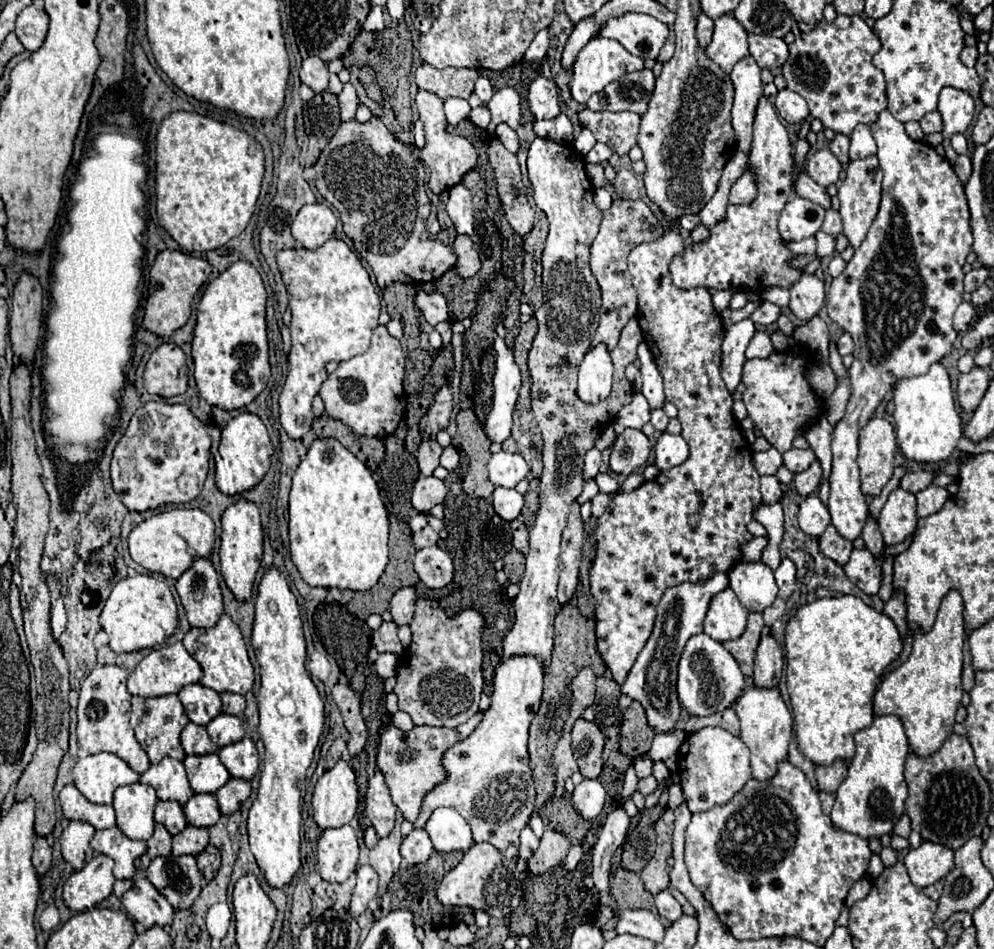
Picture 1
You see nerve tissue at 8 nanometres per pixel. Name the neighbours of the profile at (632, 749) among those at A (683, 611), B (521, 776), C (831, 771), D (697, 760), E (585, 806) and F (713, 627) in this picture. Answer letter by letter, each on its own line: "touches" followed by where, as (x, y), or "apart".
A: touches (645, 715)
B: apart
C: apart
D: apart
E: apart
F: apart

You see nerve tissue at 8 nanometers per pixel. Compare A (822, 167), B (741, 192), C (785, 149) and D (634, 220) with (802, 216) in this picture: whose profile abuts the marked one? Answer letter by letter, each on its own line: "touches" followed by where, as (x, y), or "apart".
A: apart
B: apart
C: touches (779, 217)
D: apart

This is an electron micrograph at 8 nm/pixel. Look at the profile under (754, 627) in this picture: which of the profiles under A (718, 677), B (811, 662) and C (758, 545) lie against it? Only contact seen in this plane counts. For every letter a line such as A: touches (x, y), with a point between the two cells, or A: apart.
A: touches (735, 660)
B: apart
C: apart

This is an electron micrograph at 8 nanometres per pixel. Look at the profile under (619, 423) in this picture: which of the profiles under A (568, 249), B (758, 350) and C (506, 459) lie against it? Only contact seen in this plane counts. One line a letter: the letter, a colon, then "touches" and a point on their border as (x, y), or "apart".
A: touches (622, 407)
B: apart
C: apart

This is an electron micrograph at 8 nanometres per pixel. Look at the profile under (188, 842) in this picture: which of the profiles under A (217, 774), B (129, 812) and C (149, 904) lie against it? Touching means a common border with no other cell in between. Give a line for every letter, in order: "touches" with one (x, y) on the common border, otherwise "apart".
A: apart
B: apart
C: apart

